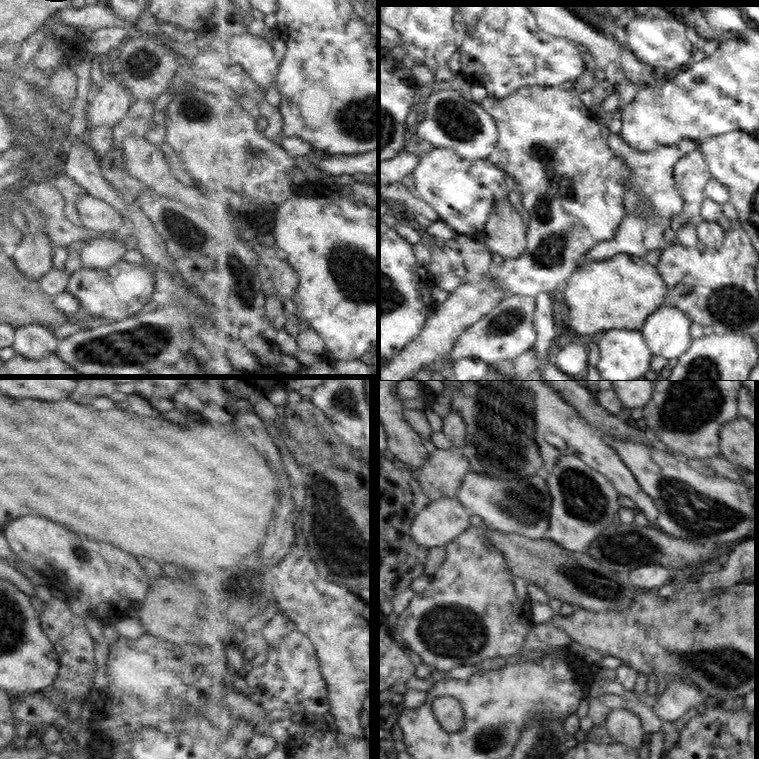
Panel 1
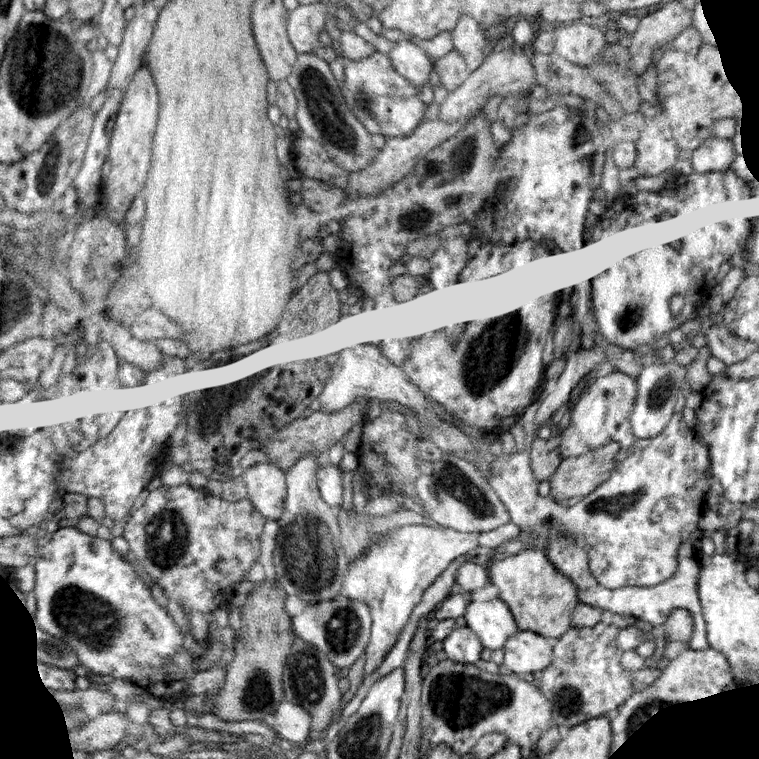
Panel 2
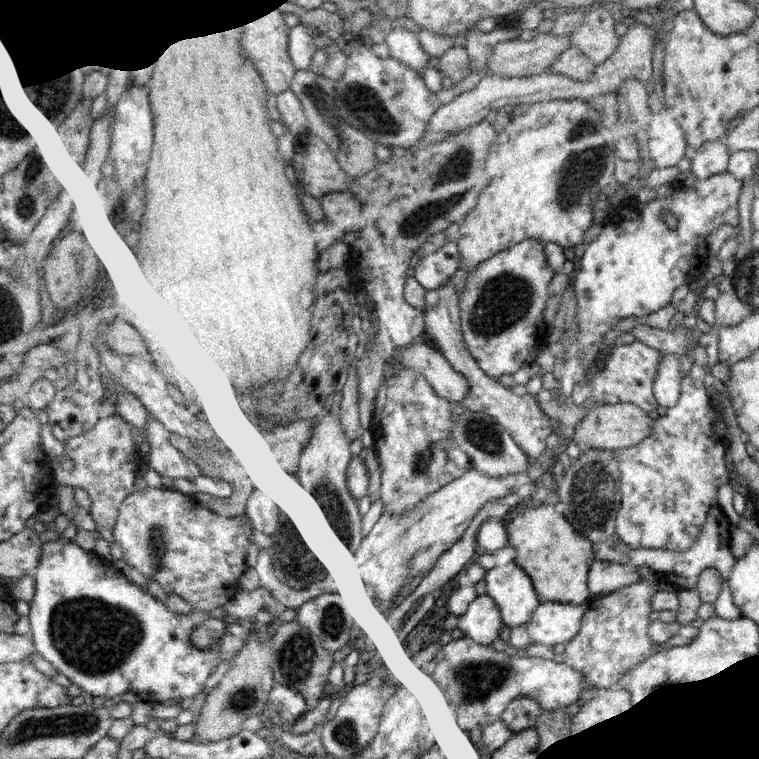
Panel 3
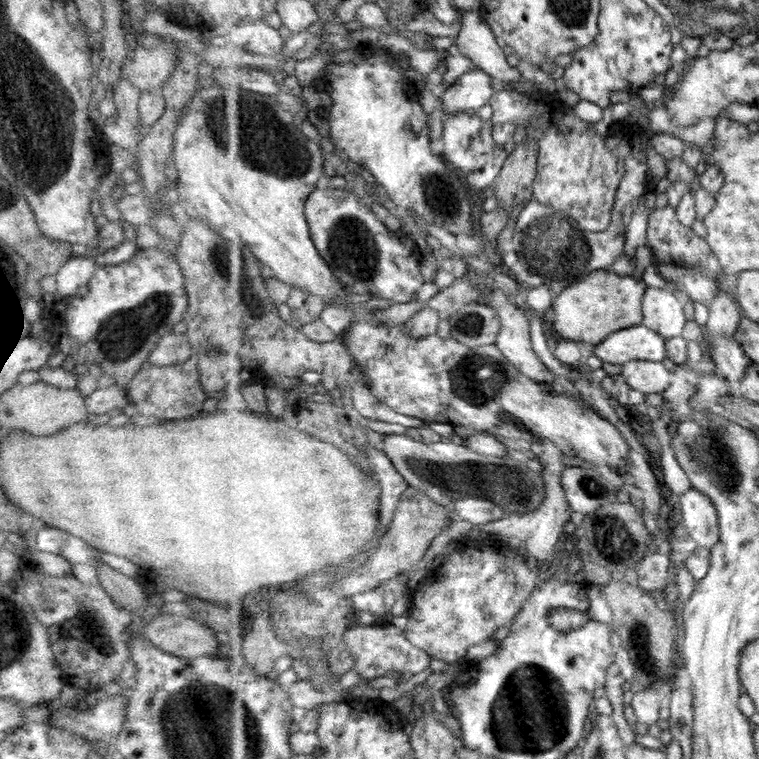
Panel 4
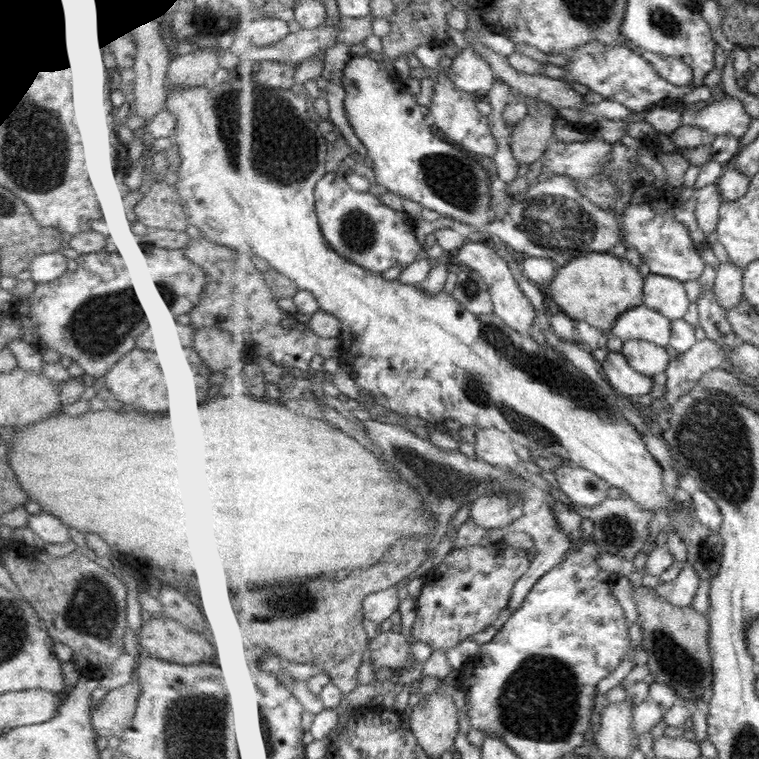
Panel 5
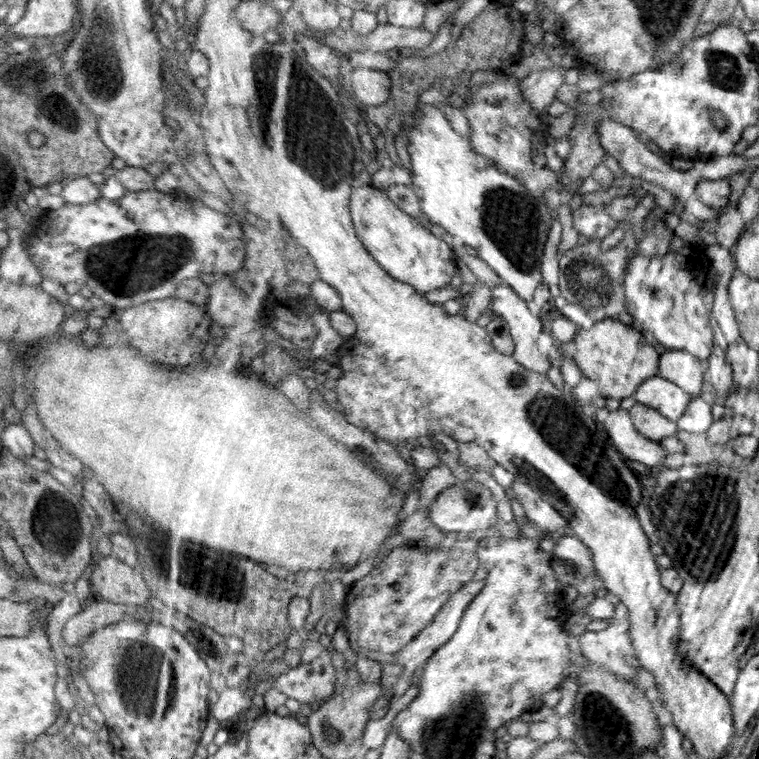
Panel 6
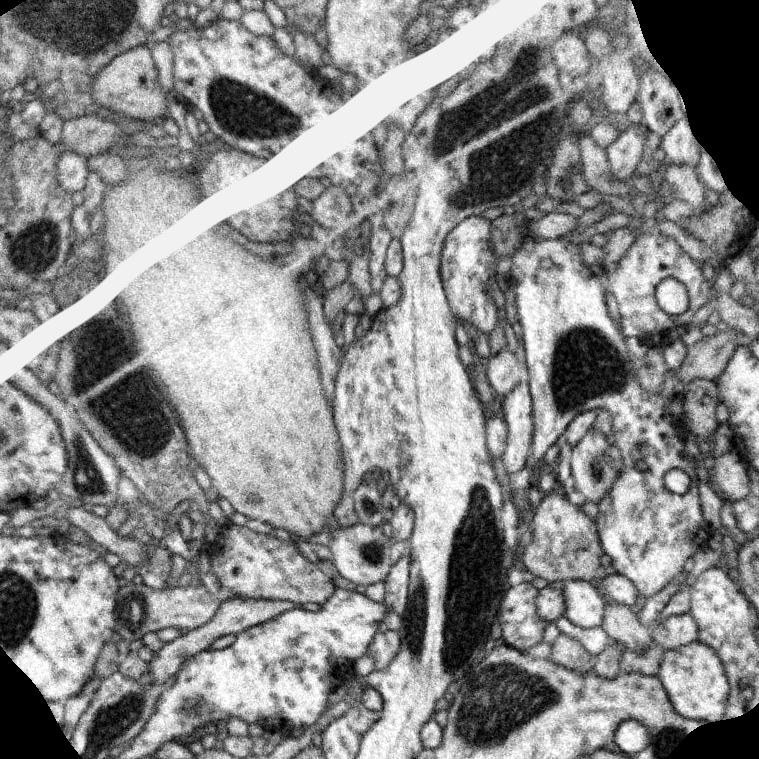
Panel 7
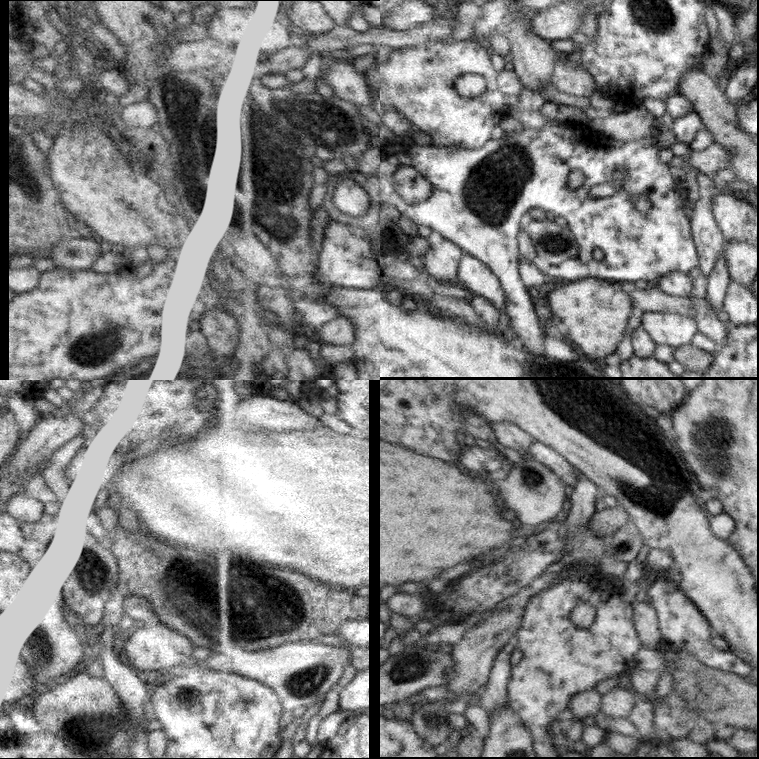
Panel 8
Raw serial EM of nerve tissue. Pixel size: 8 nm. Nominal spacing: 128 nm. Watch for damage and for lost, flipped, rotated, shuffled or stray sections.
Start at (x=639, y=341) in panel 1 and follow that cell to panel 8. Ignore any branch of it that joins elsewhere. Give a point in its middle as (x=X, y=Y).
(x=676, y=330)

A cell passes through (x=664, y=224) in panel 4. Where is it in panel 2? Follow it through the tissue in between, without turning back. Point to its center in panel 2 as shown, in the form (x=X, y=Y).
(x=585, y=682)

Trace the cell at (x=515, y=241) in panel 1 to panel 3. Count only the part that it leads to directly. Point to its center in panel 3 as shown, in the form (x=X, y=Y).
(x=617, y=428)

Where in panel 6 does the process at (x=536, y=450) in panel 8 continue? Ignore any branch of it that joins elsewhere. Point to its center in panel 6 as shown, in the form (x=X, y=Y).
(x=541, y=514)

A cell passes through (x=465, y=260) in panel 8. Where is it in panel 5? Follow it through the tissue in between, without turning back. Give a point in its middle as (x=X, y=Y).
(x=511, y=304)

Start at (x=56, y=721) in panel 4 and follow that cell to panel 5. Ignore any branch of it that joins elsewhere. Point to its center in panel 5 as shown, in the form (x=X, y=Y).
(x=108, y=719)

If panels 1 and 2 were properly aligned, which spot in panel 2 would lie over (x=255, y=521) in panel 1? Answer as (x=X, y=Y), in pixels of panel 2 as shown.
(x=208, y=300)

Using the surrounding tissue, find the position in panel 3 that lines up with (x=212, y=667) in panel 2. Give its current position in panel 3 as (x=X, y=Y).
(x=208, y=664)

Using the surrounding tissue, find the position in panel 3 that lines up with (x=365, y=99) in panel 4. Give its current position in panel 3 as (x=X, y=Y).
(x=645, y=258)

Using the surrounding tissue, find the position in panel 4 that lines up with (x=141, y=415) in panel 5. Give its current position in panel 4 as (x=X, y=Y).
(x=160, y=427)

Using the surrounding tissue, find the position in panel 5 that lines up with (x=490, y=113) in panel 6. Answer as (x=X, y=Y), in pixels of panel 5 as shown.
(x=437, y=84)

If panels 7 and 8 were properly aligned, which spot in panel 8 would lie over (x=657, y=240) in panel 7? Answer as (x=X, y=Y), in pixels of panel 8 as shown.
(x=411, y=73)

